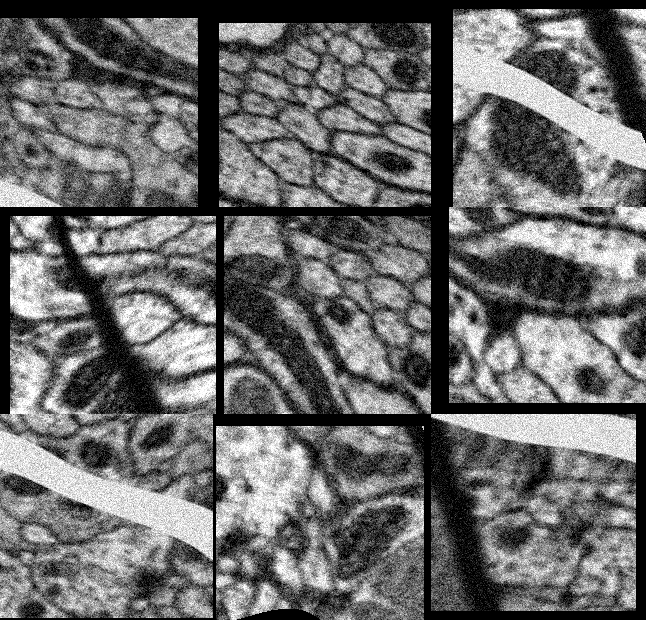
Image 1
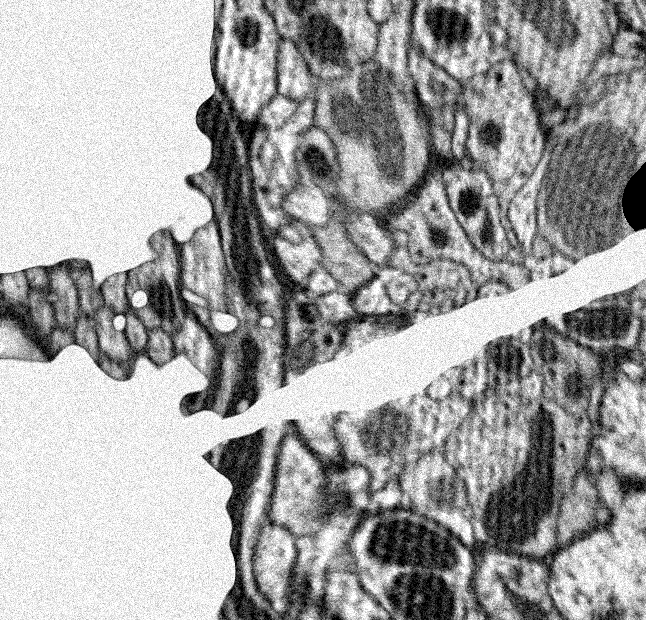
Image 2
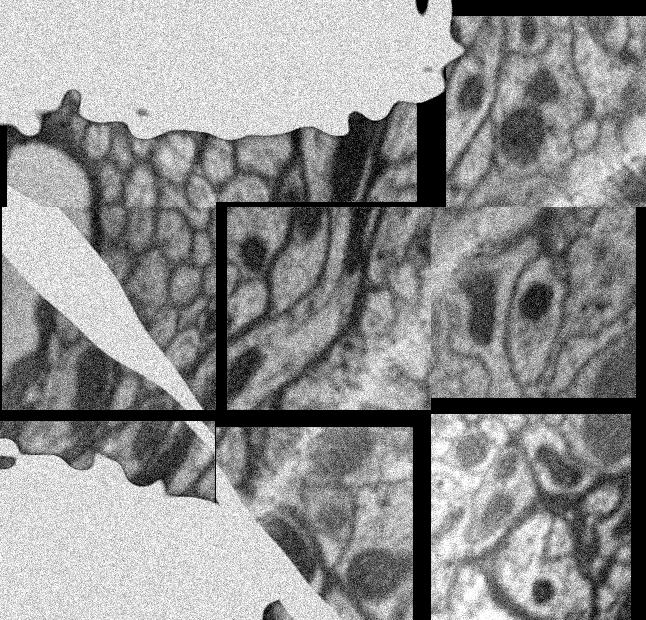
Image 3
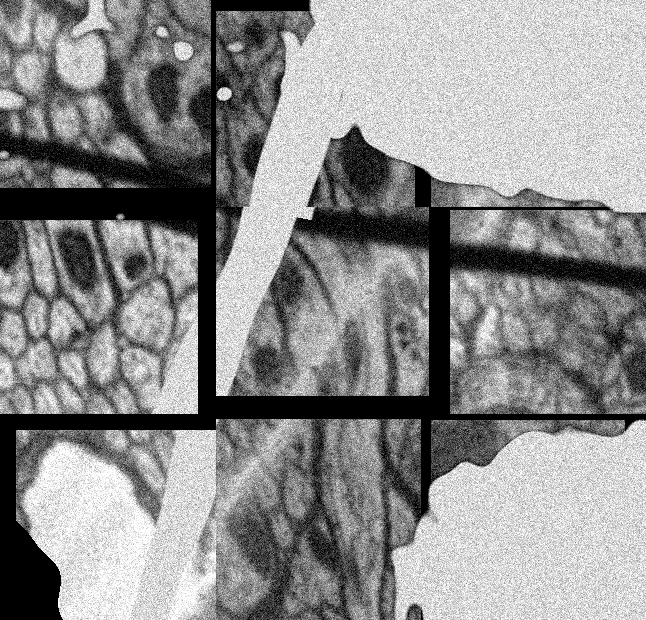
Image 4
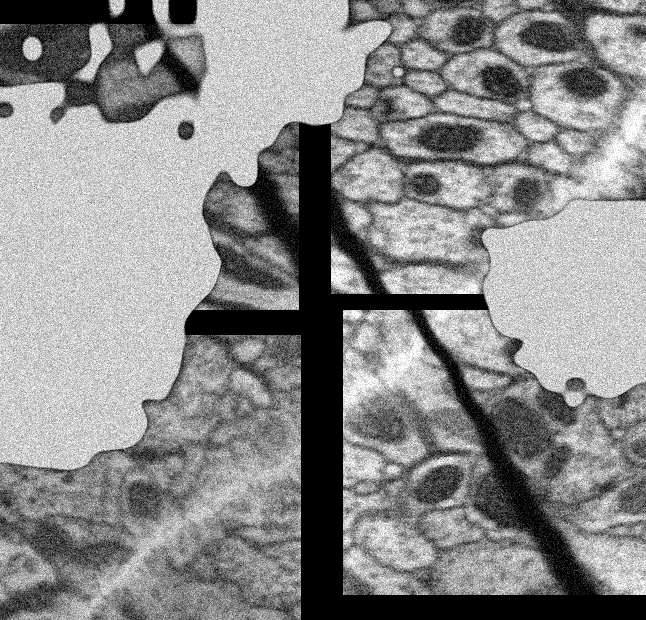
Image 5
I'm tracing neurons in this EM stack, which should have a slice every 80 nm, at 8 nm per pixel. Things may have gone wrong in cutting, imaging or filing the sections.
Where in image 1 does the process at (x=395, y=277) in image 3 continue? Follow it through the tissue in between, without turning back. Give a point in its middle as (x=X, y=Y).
(x=171, y=136)

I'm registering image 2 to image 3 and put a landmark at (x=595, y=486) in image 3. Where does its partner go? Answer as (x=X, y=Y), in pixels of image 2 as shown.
(x=635, y=320)

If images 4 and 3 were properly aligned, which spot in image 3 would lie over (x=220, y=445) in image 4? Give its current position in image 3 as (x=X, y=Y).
(x=175, y=250)

